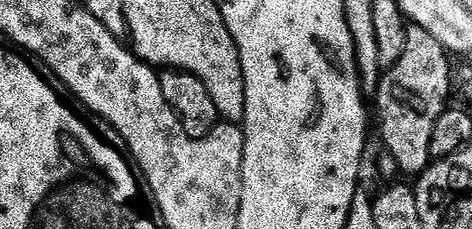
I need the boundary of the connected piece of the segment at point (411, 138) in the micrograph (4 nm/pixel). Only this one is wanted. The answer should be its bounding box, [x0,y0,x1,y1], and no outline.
[374,24,454,175]

